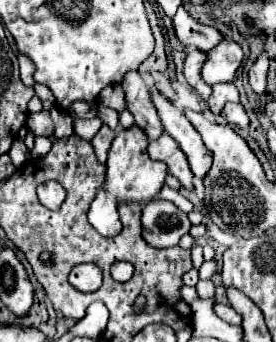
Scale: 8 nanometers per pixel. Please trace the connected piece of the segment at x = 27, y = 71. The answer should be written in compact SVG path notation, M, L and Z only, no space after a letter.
M17 53L17 57L19 57L19 65L21 65L21 81L23 81L27 87L33 87L33 85L35 85L35 79L33 79L35 65L31 65L23 53Z

